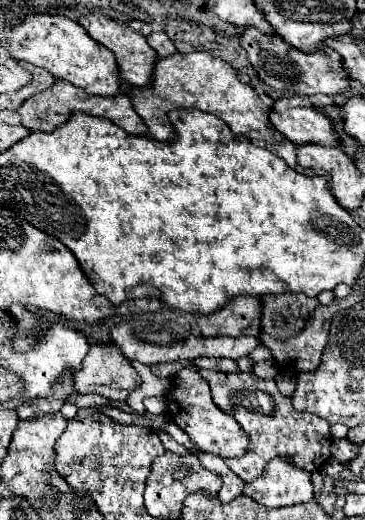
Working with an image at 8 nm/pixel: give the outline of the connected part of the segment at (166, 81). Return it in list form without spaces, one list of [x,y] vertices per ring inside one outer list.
[[[175,52],[167,58],[157,58],[157,64],[153,66],[153,84],[149,88],[133,88],[133,86],[121,86],[125,94],[131,96],[133,108],[143,118],[145,126],[149,128],[151,138],[161,142],[171,142],[175,138],[175,132],[169,124],[167,114],[175,108],[197,108],[201,112],[215,114],[221,118],[235,134],[247,136],[253,144],[271,150],[273,154],[281,156],[291,168],[297,168],[297,172],[307,176],[325,176],[325,171],[303,169],[297,166],[297,148],[293,142],[289,142],[281,132],[273,128],[269,122],[269,108],[263,106],[255,90],[247,84],[241,84],[237,80],[235,70],[225,60],[211,56],[209,52],[189,52],[181,54]]]

